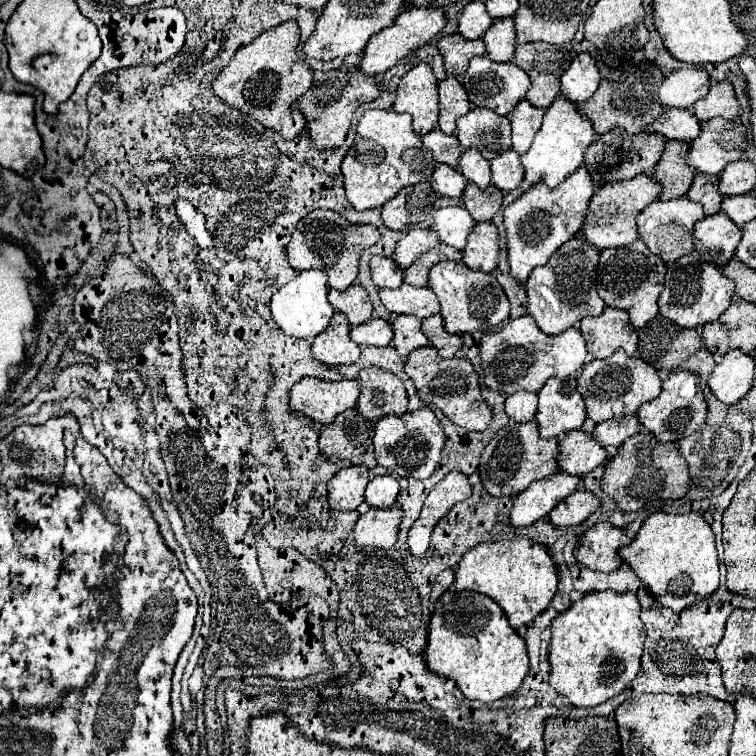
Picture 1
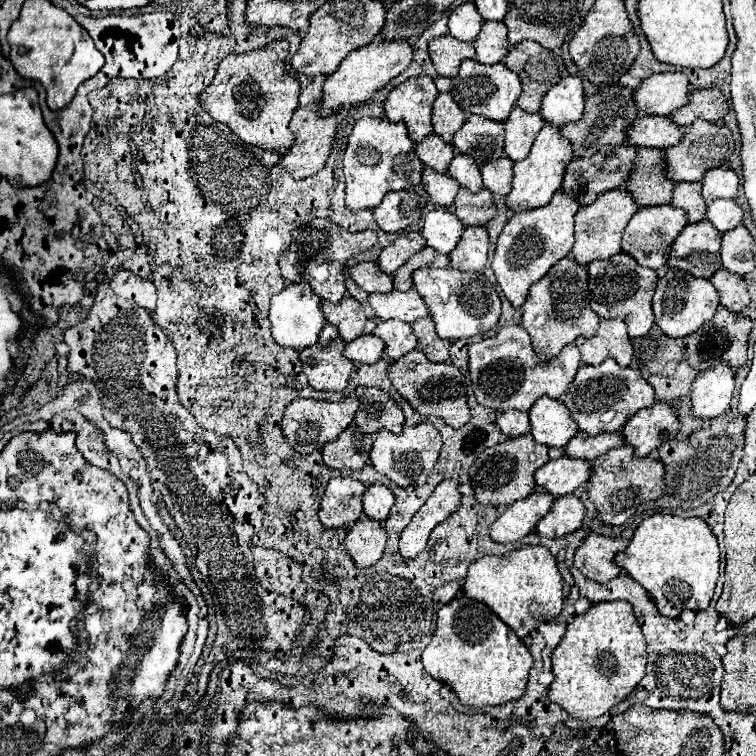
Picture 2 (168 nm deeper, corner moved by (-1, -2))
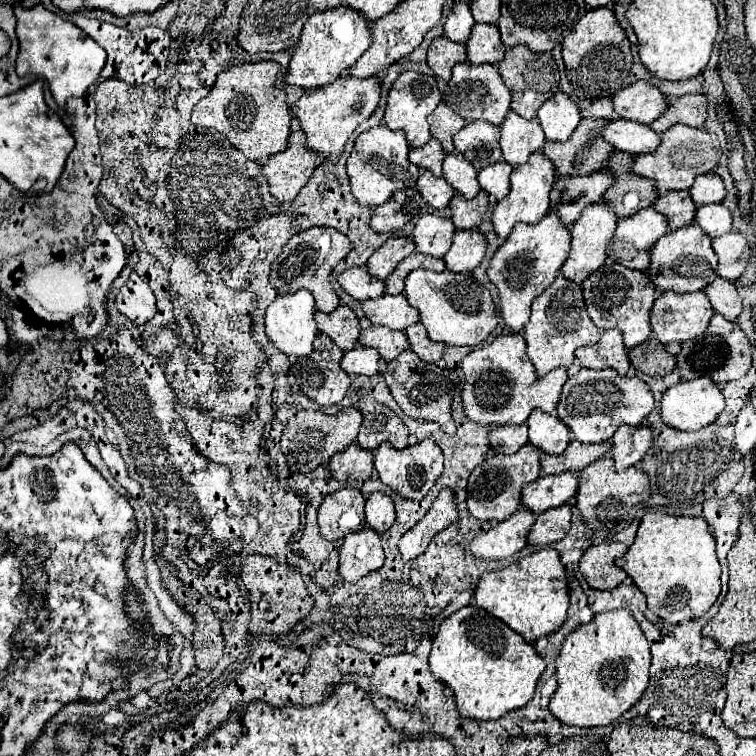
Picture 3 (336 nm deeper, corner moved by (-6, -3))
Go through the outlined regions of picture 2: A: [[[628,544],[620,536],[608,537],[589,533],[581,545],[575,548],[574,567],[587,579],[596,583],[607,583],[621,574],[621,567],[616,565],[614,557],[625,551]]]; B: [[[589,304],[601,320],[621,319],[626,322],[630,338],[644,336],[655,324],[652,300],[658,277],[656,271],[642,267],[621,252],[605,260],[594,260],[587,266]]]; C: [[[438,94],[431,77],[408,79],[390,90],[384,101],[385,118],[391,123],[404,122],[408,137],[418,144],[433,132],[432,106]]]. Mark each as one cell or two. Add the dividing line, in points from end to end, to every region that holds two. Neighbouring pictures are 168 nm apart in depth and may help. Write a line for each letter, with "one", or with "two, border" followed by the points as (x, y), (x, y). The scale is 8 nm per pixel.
A: one
B: one
C: one

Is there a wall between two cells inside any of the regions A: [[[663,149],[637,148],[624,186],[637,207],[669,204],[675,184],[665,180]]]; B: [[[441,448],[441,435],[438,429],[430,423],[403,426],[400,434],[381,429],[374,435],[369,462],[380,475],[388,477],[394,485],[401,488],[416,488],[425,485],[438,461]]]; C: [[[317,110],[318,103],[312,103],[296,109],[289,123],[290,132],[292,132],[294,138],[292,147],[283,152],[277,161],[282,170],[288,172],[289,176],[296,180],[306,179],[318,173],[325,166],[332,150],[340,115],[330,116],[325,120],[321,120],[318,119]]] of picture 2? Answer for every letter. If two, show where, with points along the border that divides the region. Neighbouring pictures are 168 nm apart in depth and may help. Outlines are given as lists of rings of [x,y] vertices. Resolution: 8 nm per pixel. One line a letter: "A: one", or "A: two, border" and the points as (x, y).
A: one
B: one
C: one

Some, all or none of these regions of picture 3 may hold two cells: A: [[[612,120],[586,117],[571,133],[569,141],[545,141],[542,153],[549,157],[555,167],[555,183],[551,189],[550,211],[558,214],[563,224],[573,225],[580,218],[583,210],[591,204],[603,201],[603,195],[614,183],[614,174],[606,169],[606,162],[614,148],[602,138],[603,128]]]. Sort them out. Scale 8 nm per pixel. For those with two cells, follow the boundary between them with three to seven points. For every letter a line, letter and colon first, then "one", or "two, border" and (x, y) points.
A: two, border (604, 167), (585, 174), (557, 176)

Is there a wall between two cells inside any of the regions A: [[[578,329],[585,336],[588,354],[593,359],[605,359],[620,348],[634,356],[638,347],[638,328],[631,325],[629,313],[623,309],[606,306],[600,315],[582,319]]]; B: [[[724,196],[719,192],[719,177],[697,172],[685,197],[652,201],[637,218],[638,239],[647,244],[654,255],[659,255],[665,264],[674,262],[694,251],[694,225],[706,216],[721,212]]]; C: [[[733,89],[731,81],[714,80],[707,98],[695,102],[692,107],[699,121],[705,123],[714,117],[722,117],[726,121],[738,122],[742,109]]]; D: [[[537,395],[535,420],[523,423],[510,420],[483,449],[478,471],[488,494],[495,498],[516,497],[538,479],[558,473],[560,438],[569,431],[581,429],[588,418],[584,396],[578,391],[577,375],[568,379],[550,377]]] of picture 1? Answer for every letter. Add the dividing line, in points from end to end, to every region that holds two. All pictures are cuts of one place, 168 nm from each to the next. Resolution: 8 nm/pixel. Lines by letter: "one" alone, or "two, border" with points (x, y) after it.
A: one
B: two, border (686, 197), (698, 201), (702, 206), (705, 216)
C: one
D: two, border (535, 419), (538, 424), (538, 434), (541, 437), (546, 439), (557, 436), (559, 438)

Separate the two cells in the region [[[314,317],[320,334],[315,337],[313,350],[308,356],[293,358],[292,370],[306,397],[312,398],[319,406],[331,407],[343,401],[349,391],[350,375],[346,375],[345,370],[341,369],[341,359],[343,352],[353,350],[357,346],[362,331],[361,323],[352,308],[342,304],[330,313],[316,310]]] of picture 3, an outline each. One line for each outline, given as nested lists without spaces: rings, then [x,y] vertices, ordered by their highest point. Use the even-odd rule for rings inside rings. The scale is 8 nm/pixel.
[[[340,305],[334,312],[326,313],[316,310],[315,321],[319,333],[326,334],[343,350],[353,350],[357,346],[361,323],[355,312],[349,306]]]
[[[318,334],[313,341],[313,350],[305,357],[293,358],[292,370],[298,386],[306,397],[312,398],[319,406],[328,407],[339,404],[349,391],[350,375],[341,369],[343,350],[326,334]]]

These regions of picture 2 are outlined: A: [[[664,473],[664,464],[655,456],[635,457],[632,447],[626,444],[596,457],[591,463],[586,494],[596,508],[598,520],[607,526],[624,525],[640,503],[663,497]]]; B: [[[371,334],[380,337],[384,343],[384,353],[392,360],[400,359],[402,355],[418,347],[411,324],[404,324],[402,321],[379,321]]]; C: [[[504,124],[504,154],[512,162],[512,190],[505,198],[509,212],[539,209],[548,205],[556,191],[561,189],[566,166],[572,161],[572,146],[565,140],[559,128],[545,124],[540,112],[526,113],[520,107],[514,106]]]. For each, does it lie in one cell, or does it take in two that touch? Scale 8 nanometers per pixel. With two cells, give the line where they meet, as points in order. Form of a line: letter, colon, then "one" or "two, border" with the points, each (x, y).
A: one
B: one
C: two, border (545, 124), (535, 135), (527, 155), (514, 162)

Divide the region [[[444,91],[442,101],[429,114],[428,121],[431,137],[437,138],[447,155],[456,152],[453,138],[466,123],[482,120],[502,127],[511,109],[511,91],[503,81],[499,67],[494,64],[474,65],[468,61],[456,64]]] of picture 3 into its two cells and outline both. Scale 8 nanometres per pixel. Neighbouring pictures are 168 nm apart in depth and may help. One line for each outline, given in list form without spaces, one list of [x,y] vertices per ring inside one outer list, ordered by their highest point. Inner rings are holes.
[[[468,61],[456,64],[444,91],[442,102],[460,114],[466,123],[482,120],[502,127],[502,122],[511,109],[511,91],[503,81],[499,67],[494,64],[474,65]]]
[[[441,101],[429,114],[428,121],[431,137],[437,138],[445,153],[448,155],[456,152],[453,138],[466,126],[466,120]]]

